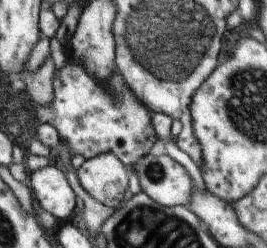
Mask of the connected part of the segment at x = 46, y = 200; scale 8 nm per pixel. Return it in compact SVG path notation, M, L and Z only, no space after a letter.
M49 165L28 175L26 182L37 207L48 211L60 224L72 222L76 213L78 194L72 187L67 173L60 167Z

